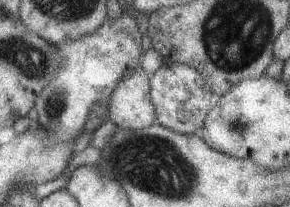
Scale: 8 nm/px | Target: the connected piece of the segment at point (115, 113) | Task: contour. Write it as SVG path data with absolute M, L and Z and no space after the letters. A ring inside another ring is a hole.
M137 65L129 78L122 78L108 98L108 120L119 129L138 130L154 125L149 75Z

